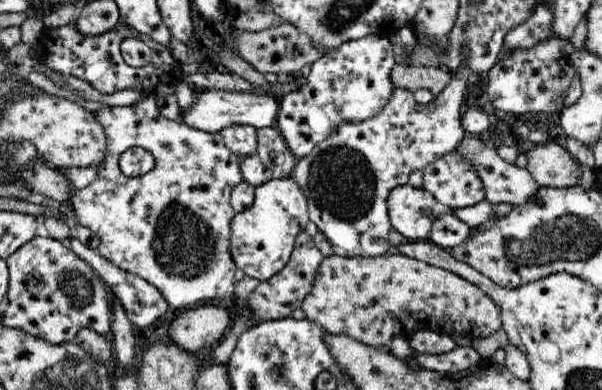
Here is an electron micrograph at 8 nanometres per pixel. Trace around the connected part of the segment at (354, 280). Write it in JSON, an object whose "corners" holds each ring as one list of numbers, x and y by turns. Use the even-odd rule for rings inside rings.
{"corners":[[395,250,377,259,327,257,319,267,315,286,301,308,307,313,307,319,319,323,327,332,353,337,379,350,390,344,395,333,401,333,407,340,420,330,437,331,442,335,462,332,471,339,486,339,502,328,500,310,476,284,450,270,398,255]]}

